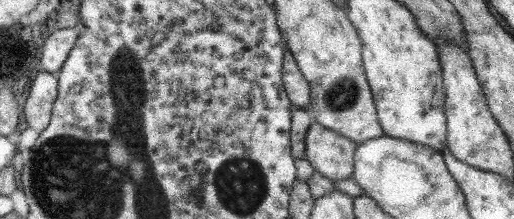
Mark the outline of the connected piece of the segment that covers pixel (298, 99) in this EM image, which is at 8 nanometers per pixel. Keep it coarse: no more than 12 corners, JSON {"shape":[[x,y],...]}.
{"shape":[[289,51],[282,81],[296,109],[309,111],[312,89]]}

